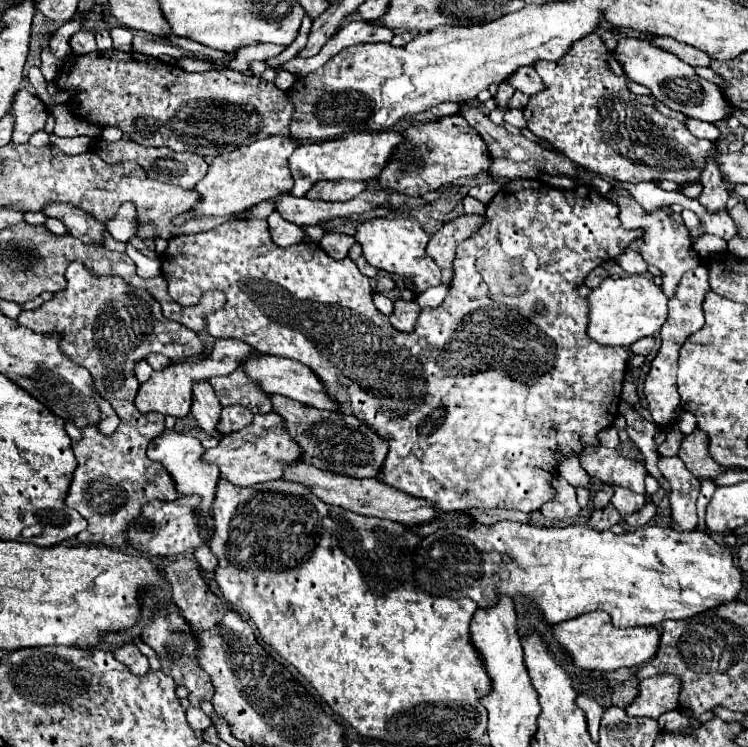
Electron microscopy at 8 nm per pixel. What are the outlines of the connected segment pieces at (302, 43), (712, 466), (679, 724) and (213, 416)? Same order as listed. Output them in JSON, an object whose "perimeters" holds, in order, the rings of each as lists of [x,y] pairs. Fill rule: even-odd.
{"perimeters":[[[[305,15],[295,41],[289,47],[286,47],[285,50],[278,55],[278,57],[266,59],[266,65],[270,65],[270,67],[276,67],[276,65],[280,65],[280,63],[286,63],[290,59],[295,58],[296,55],[306,46],[311,26],[312,19],[310,19],[308,15]]],[[[696,429],[692,435],[684,437],[682,447],[678,451],[678,457],[684,461],[686,469],[694,475],[694,477],[716,477],[728,469],[720,467],[716,461],[712,461],[712,457],[708,455],[708,437],[704,431]]],[[[674,709],[674,711],[668,711],[668,713],[660,715],[660,717],[658,717],[658,725],[660,725],[662,731],[664,731],[664,729],[678,731],[678,729],[686,729],[686,727],[698,727],[700,723],[698,723],[696,719],[688,719],[688,717],[684,717],[684,715],[680,715],[680,711]]],[[[206,379],[196,381],[194,389],[192,389],[192,415],[200,423],[200,427],[216,439],[222,437],[216,431],[216,425],[220,421],[220,411],[222,411],[222,405],[220,405],[220,401],[216,401],[216,393],[214,393],[210,381],[206,381]]]]}

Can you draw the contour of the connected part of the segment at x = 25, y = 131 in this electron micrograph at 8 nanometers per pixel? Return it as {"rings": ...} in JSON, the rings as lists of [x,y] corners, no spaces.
{"rings":[[[28,89],[18,91],[18,95],[12,101],[10,113],[14,117],[14,133],[12,133],[14,143],[28,143],[30,135],[42,131],[48,119],[48,107]]]}

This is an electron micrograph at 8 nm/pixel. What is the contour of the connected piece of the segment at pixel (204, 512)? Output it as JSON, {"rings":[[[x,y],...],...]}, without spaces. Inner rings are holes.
{"rings":[[[168,429],[164,431],[164,435],[154,439],[150,443],[150,447],[148,447],[148,459],[158,461],[158,463],[164,465],[164,469],[172,475],[172,479],[176,483],[178,495],[182,495],[182,497],[198,495],[202,499],[192,511],[194,511],[194,515],[198,519],[198,531],[200,531],[202,539],[208,541],[210,531],[208,531],[206,521],[210,517],[210,507],[212,507],[212,501],[214,501],[214,495],[216,495],[216,483],[220,479],[220,469],[216,465],[212,465],[212,463],[204,463],[202,455],[204,455],[204,447],[200,445],[198,439],[176,433],[176,431],[168,431]]]}

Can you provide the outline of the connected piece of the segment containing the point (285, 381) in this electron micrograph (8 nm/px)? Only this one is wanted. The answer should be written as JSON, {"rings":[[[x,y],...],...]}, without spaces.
{"rings":[[[264,355],[264,357],[258,357],[258,359],[248,359],[242,365],[242,369],[246,371],[246,375],[250,379],[258,381],[260,387],[270,395],[284,395],[288,399],[300,401],[300,403],[316,407],[316,409],[340,411],[340,403],[336,399],[332,399],[332,395],[328,395],[328,391],[324,391],[324,385],[320,385],[320,379],[316,377],[316,373],[312,373],[312,369],[306,367],[300,361],[286,359],[286,357],[274,357],[274,355]]]}

